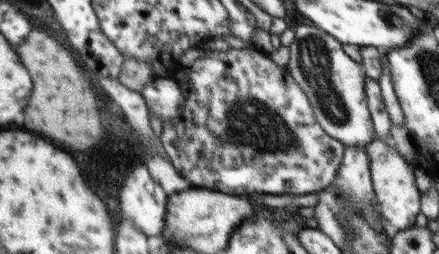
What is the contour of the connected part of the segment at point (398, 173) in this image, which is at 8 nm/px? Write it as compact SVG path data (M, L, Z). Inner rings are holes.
M375 141L373 144L368 145L367 152L370 158L369 168L372 186L378 201L380 215L393 232L413 227L415 217L420 212L420 199L422 196L422 193L419 192L415 185L413 163L407 163L395 147L388 146L383 142Z

